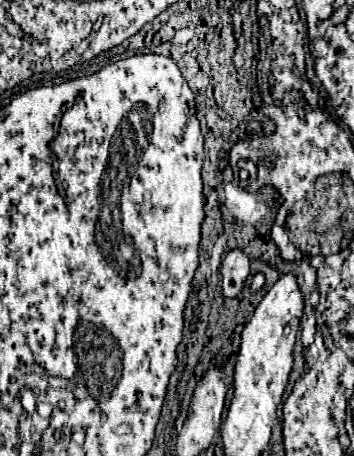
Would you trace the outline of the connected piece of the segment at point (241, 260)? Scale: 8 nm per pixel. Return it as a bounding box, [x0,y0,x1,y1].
[220,248,250,298]

